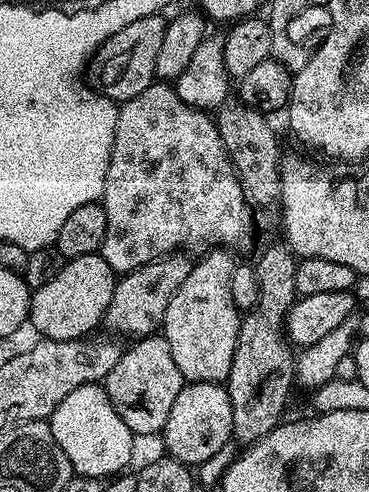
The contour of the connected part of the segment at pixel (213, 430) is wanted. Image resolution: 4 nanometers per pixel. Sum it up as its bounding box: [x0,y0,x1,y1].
[162,380,232,466]

